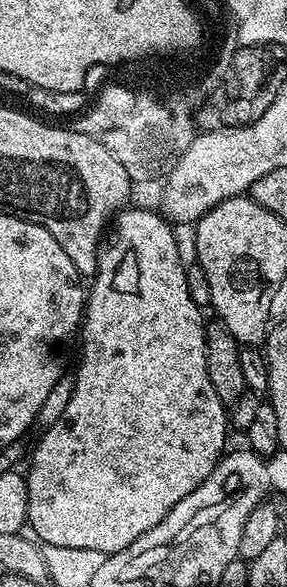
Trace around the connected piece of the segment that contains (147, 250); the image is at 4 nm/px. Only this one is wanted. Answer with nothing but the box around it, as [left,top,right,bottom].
[25,207,228,554]

